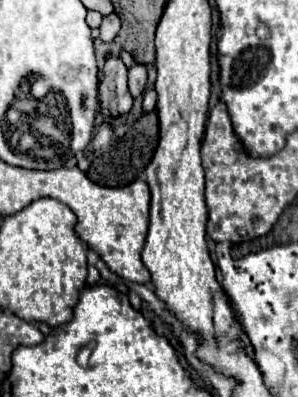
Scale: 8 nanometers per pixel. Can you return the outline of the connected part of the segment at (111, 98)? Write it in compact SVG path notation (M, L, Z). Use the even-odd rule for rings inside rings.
M107 56L103 77L98 86L98 104L106 120L126 116L132 110L132 96L128 90L128 68L118 56Z

